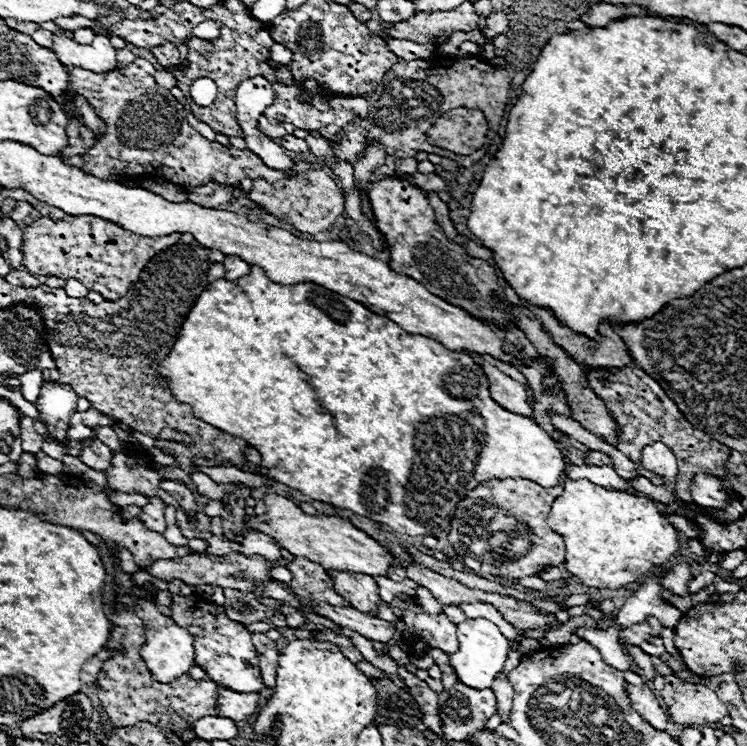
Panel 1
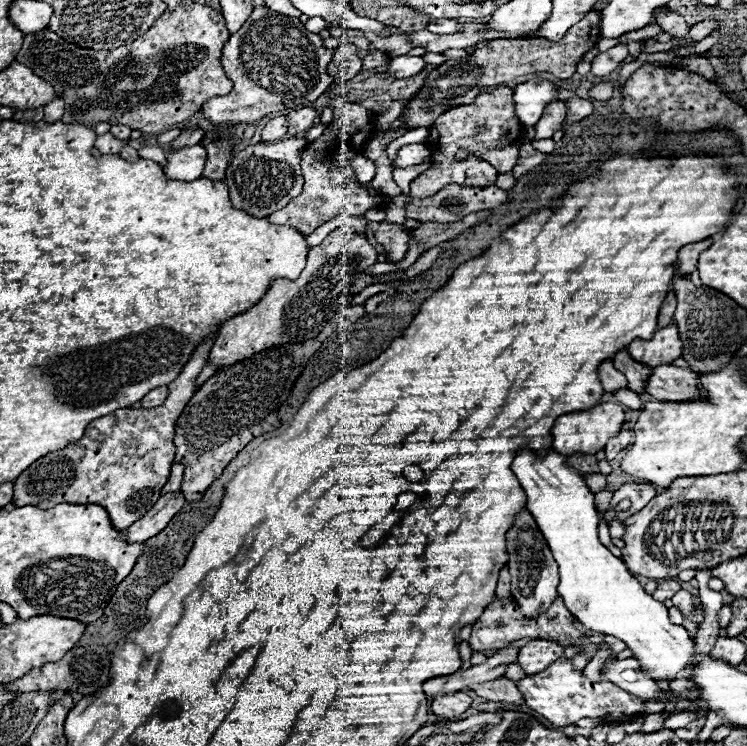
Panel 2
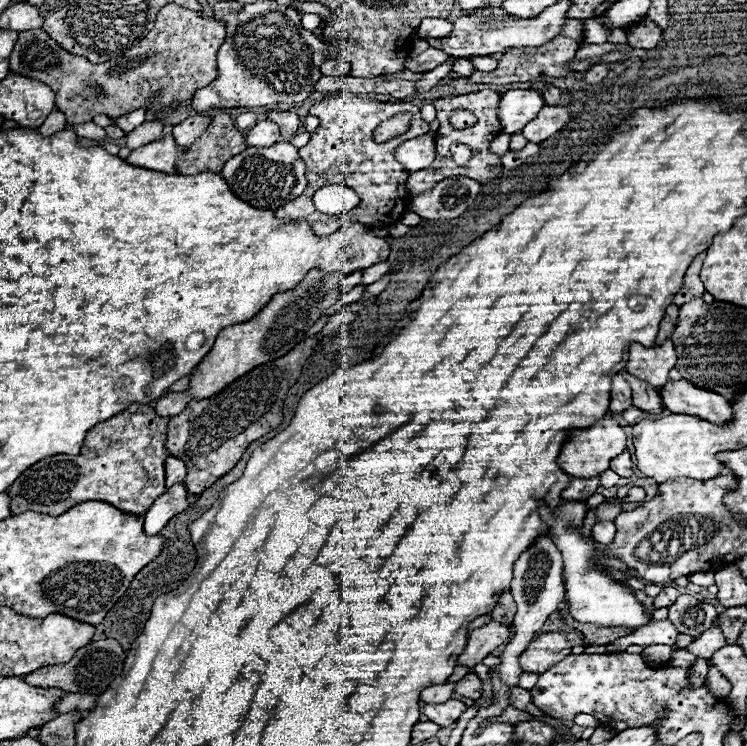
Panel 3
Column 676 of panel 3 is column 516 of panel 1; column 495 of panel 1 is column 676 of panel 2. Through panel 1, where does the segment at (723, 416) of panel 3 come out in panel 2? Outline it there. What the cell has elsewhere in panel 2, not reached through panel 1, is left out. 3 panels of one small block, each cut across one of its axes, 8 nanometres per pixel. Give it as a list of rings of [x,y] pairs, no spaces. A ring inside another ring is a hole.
[[[660,364],[646,380],[646,392],[656,400],[692,400],[698,390],[698,374],[674,364]]]

